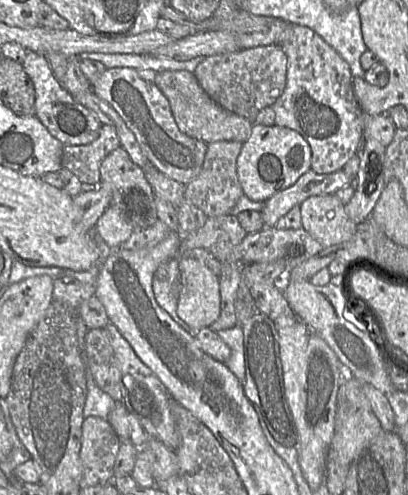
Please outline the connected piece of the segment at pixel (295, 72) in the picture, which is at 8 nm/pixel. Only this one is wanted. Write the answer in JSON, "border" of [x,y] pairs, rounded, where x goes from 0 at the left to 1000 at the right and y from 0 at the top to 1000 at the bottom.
{"border":[[[706,44],[684,75],[703,115],[701,170],[691,190],[662,214],[674,226],[674,253],[735,269],[762,299],[762,343],[809,352],[841,335],[877,307],[892,259],[892,226],[865,184],[863,147],[850,125],[765,59]]]}

